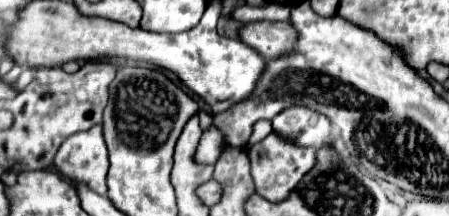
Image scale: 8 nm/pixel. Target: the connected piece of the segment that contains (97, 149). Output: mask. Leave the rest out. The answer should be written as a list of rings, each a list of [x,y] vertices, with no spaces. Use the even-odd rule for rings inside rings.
[[[100,126],[70,136],[60,146],[54,164],[60,170],[60,174],[64,174],[66,178],[84,182],[98,194],[108,192],[106,186],[108,152]]]

